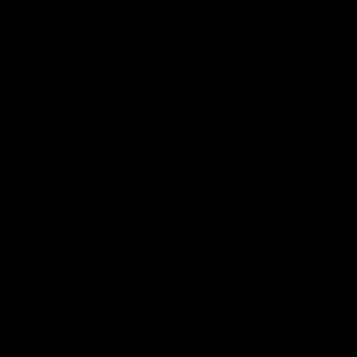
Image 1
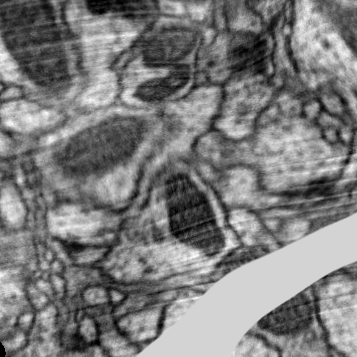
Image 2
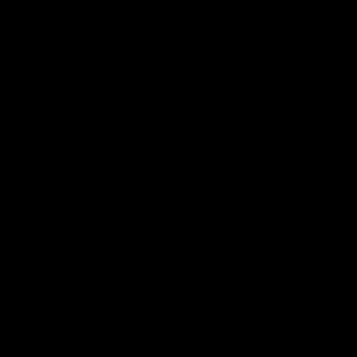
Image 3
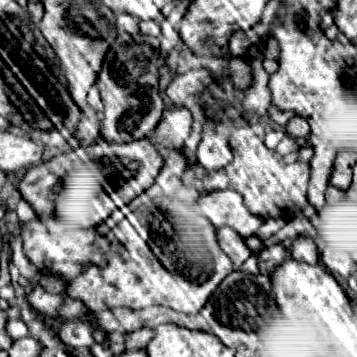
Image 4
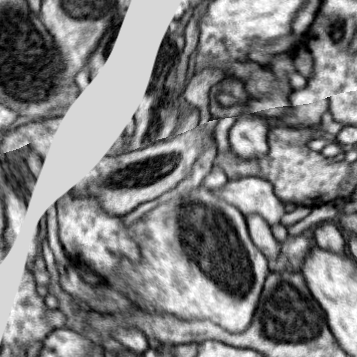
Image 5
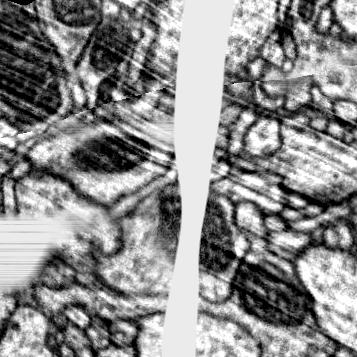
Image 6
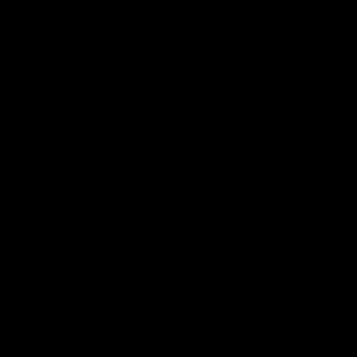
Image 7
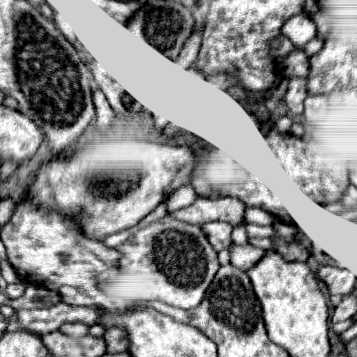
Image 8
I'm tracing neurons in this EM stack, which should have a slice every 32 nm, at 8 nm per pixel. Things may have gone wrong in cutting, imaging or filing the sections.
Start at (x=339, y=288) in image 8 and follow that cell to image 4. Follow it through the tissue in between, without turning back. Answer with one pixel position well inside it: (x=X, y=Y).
(x=338, y=260)

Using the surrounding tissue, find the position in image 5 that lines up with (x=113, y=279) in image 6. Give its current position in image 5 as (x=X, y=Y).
(x=161, y=298)

